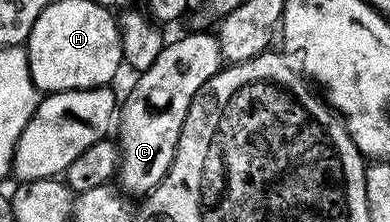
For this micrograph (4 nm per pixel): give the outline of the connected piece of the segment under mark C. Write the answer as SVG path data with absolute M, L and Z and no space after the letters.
M211 33L191 34L195 35L175 39L172 43L170 40L164 45L157 61L153 61L153 65L139 75L133 93L122 100L121 114L117 119L117 183L119 181L118 186L128 196L154 192L155 186L167 176L167 170L175 160L177 141L193 97L221 70L218 38Z

